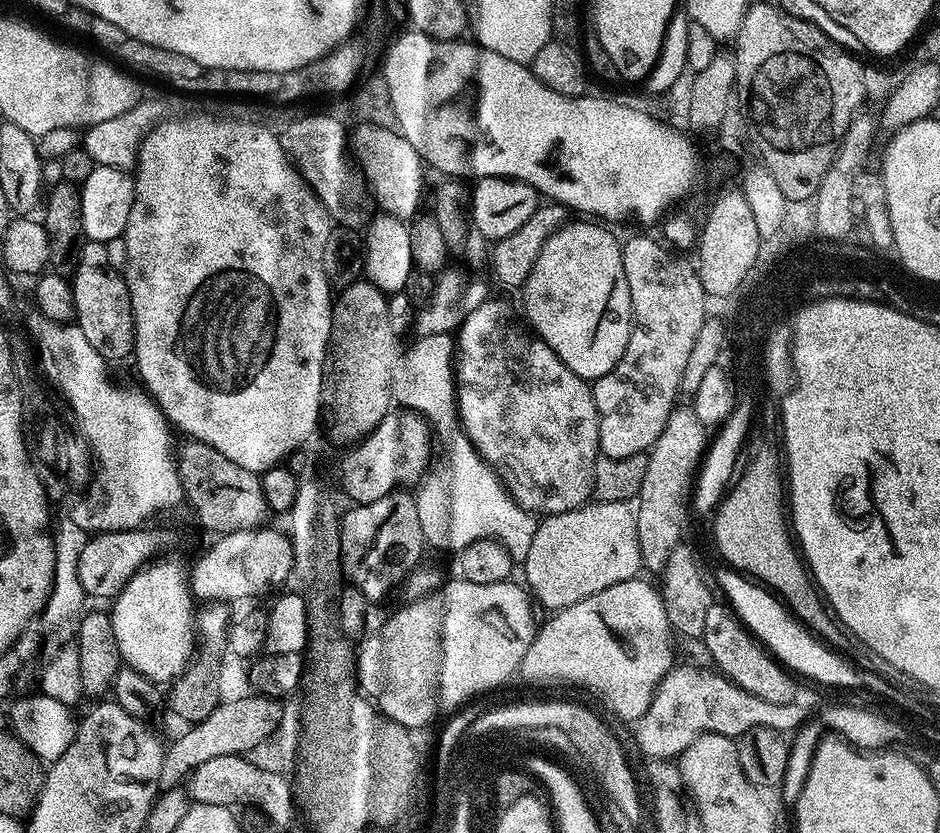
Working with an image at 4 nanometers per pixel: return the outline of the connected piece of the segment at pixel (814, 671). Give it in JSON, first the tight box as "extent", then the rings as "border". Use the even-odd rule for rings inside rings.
{"extent":[716,570,861,689],"border":[[[724,570],[716,576],[720,588],[725,592],[727,603],[744,622],[744,627],[797,677],[809,676],[820,684],[833,684],[836,688],[855,689],[861,673],[857,665],[837,654],[829,645],[821,642],[805,628],[791,611],[767,587],[753,582],[747,575],[735,570]],[[800,675],[800,676],[799,676]],[[860,675],[860,676],[859,676]]]}

